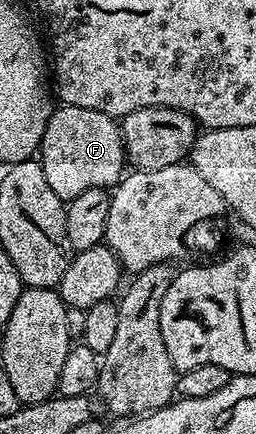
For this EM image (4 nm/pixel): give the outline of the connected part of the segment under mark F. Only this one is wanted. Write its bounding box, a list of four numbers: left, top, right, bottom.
[39,105,127,203]

